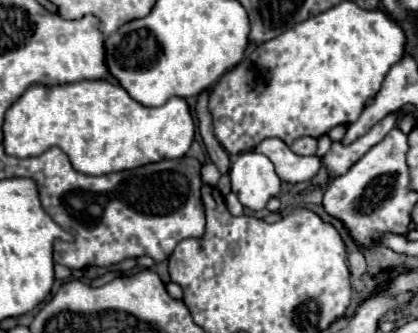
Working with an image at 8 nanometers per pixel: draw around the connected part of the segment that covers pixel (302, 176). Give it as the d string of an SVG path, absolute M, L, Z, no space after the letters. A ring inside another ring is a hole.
M265 139L255 147L255 151L261 151L263 155L267 155L275 165L279 179L287 183L309 181L319 171L319 165L321 165L317 155L313 157L295 155L281 139Z

